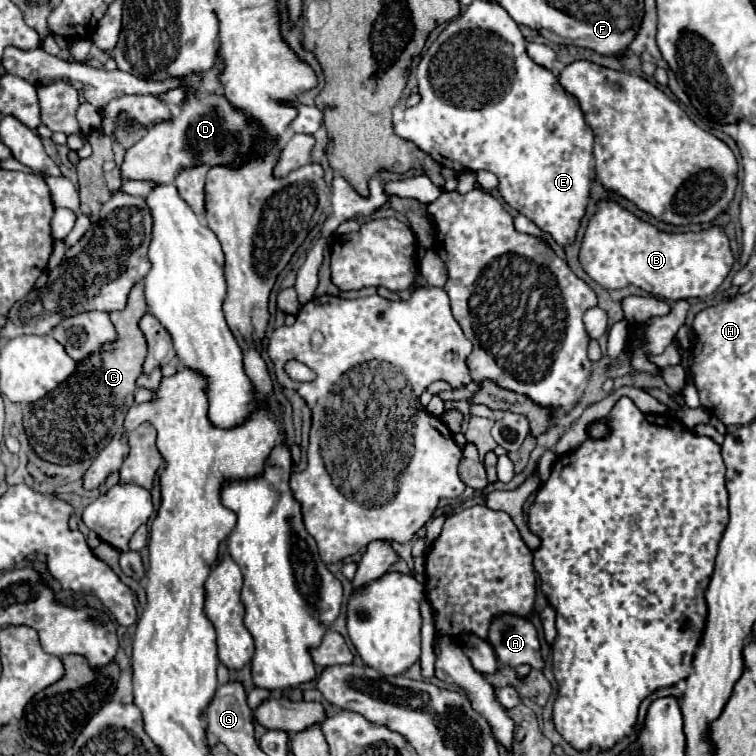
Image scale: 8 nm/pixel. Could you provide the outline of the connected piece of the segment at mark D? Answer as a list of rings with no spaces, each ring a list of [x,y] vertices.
[[[193,90],[169,120],[153,124],[147,134],[127,150],[125,162],[121,164],[121,176],[125,180],[159,180],[169,184],[175,182],[181,170],[197,164],[207,168],[217,164],[237,168],[245,164],[249,156],[265,156],[265,152],[259,150],[261,142],[277,146],[279,138],[263,136],[261,126],[255,120],[249,120],[245,112],[237,112],[223,94],[201,96],[199,90]]]

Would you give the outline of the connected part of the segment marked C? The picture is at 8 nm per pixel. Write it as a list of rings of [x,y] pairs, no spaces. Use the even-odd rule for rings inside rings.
[[[137,282],[129,294],[127,306],[121,312],[109,312],[117,334],[115,340],[77,362],[73,376],[61,382],[53,392],[23,406],[23,426],[39,458],[55,464],[75,464],[89,458],[105,438],[109,442],[111,436],[119,432],[127,410],[133,406],[135,382],[141,376],[147,354],[145,334],[139,328],[139,320],[145,314],[147,304],[143,298],[143,284]]]

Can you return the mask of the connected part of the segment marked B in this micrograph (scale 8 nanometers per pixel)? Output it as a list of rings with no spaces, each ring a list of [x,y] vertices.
[[[599,200],[597,212],[589,218],[585,236],[581,240],[579,250],[579,262],[583,270],[605,290],[617,290],[625,288],[629,284],[639,286],[647,294],[653,294],[657,298],[663,298],[667,302],[687,300],[687,298],[703,298],[713,294],[723,280],[727,278],[731,266],[733,266],[733,252],[729,246],[729,238],[725,234],[723,226],[711,226],[709,230],[701,232],[677,232],[669,234],[663,230],[657,230],[653,224],[647,224],[639,220],[635,214],[631,214],[627,208],[619,206],[615,200]]]

